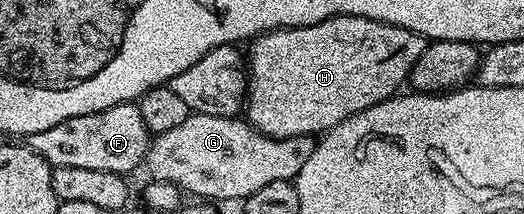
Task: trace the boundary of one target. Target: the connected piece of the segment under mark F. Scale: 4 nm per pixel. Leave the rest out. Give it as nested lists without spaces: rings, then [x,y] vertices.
[[[121,102],[112,108],[104,108],[104,112],[88,112],[88,116],[72,116],[72,120],[64,120],[60,124],[52,124],[52,128],[44,128],[44,132],[25,135],[25,145],[32,152],[40,155],[52,168],[96,168],[104,172],[116,172],[130,176],[134,169],[141,167],[146,161],[146,149],[150,147],[152,135],[144,124],[144,116],[140,116],[140,108],[134,102]]]

